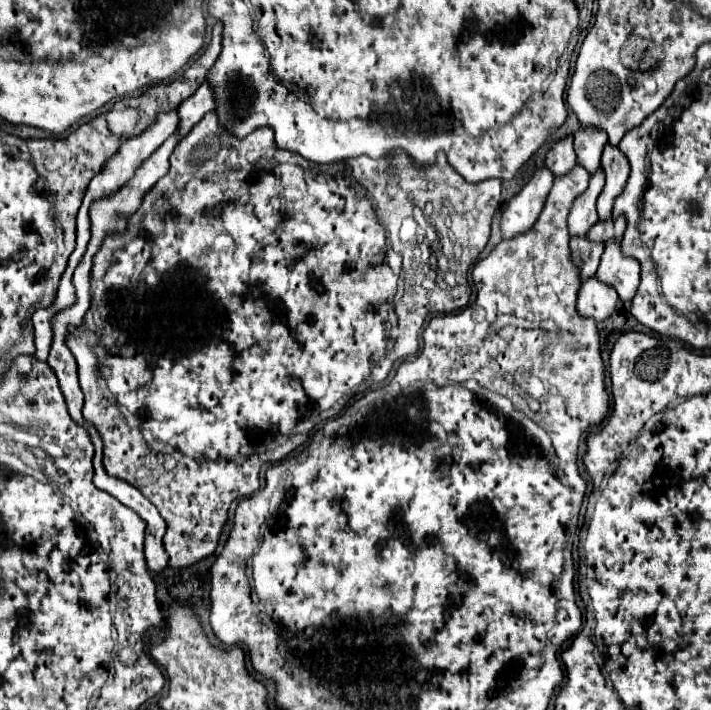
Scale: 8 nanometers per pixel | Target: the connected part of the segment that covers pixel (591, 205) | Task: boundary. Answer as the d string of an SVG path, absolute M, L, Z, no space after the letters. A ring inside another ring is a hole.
M599 167L589 177L587 191L583 191L581 197L573 201L573 207L571 207L571 213L569 213L569 233L571 235L587 235L589 227L599 219L595 203L597 203L597 197L601 193L603 185L605 185L605 173Z

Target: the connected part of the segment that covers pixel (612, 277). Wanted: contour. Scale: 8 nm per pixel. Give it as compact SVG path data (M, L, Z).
M621 241L605 245L601 265L595 273L603 283L615 287L621 301L631 301L639 287L639 261L621 253Z

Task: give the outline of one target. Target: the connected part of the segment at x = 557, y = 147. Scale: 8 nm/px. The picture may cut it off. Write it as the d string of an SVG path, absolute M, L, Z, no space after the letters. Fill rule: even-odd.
M571 135L555 141L551 145L549 153L545 155L545 165L553 171L553 175L567 173L575 165L575 161L577 161L577 157L573 151L573 137Z

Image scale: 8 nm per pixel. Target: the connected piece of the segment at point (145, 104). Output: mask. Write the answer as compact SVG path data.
M217 21L217 23L215 23L215 29L213 29L213 39L211 39L209 45L201 51L201 55L197 57L197 61L195 61L189 69L185 69L185 71L181 73L181 77L177 77L177 79L173 79L173 81L169 81L169 83L153 85L153 87L147 89L143 95L139 95L139 97L135 97L135 99L125 99L125 101L123 101L127 107L137 109L137 113L139 113L139 121L137 121L137 125L135 125L135 133L141 133L141 131L153 121L153 117L155 117L159 111L169 111L169 109L177 107L185 97L189 97L189 95L193 95L193 93L197 91L197 87L205 81L207 71L213 67L213 63L217 61L217 57L219 57L219 53L221 53L221 31L223 31L223 23Z

